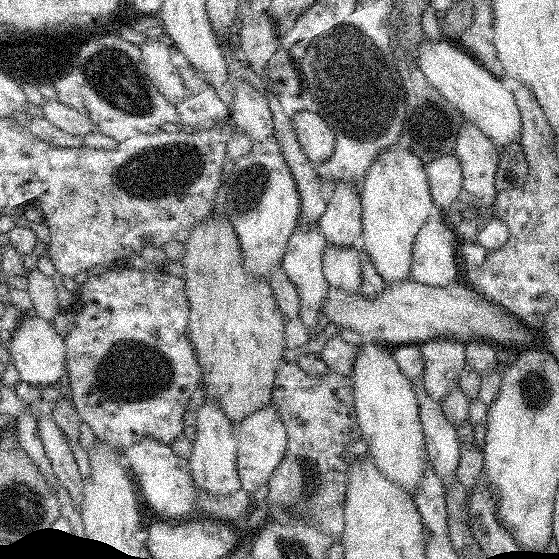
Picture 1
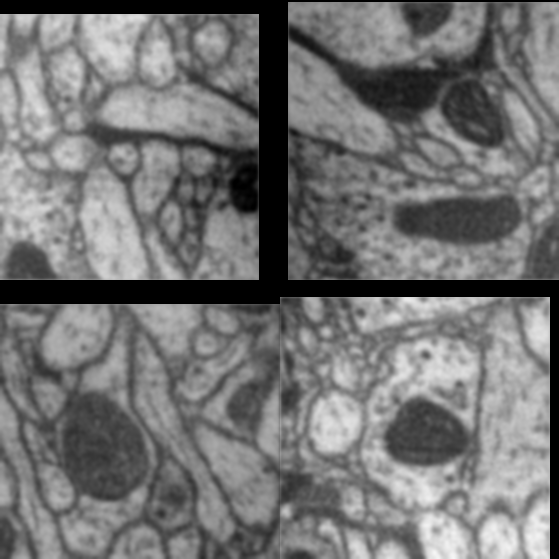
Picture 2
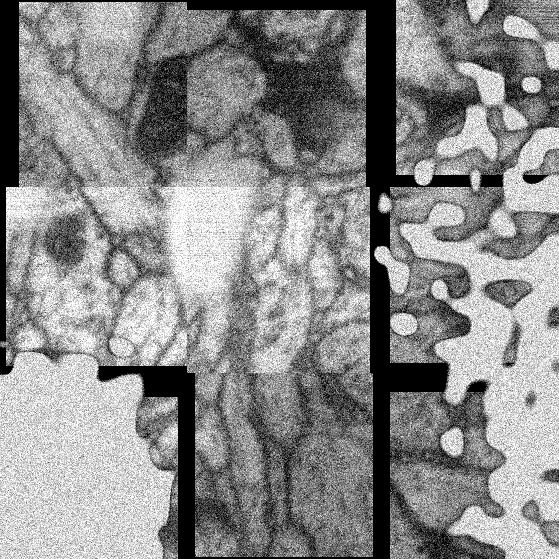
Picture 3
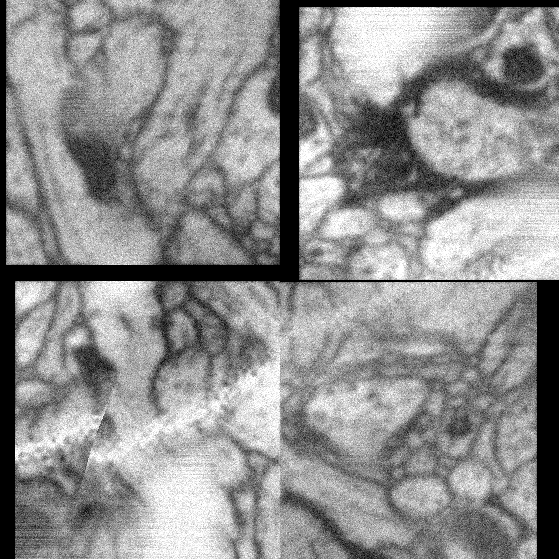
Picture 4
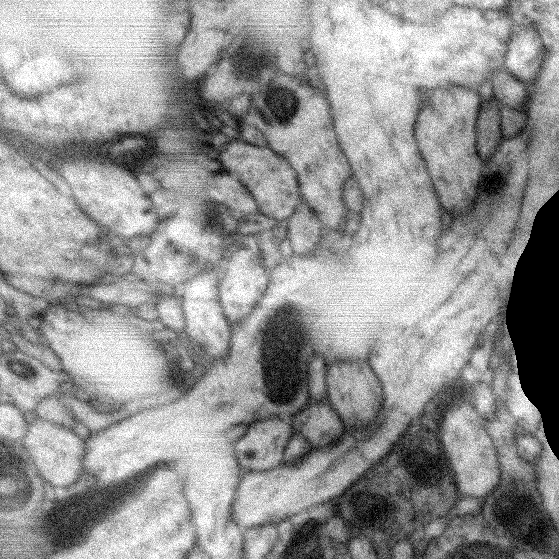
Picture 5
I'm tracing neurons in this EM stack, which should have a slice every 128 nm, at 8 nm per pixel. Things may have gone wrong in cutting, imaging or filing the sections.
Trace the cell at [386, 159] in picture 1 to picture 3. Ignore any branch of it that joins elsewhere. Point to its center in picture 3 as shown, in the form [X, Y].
[149, 314]

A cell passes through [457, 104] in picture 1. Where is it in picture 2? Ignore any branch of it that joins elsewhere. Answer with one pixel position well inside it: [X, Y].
[251, 484]

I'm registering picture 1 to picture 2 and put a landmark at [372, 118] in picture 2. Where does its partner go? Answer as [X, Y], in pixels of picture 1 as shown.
[18, 90]

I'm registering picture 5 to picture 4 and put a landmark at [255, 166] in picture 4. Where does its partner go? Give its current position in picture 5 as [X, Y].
[299, 164]

